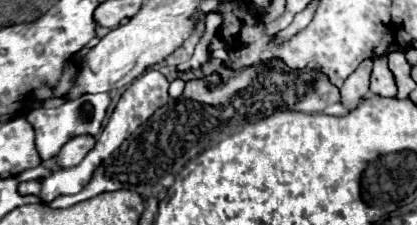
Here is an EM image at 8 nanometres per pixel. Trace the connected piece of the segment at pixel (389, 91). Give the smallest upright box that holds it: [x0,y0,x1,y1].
[371,56,395,96]

